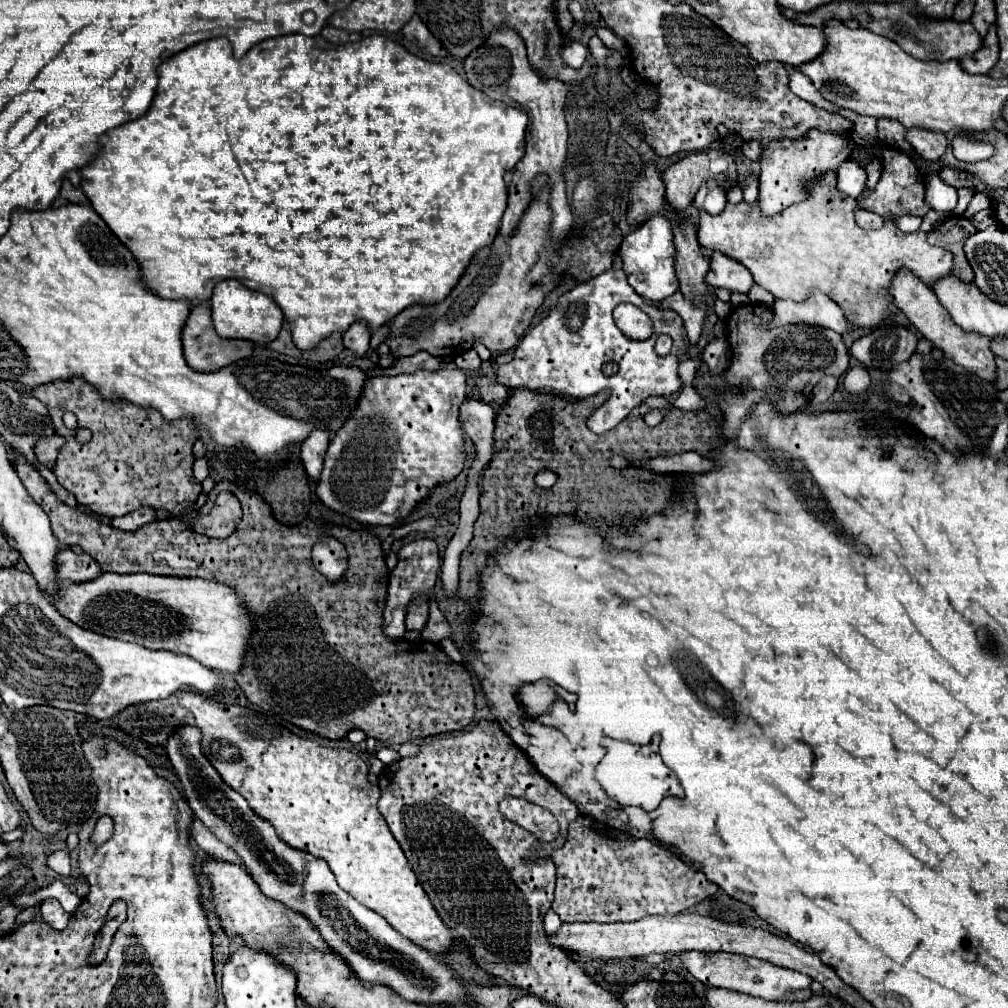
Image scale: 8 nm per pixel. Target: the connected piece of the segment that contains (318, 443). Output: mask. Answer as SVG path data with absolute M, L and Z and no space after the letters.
M316 430L312 432L312 436L308 436L308 440L302 442L302 464L308 472L308 476L312 476L314 480L320 478L322 472L322 464L324 464L324 454L328 448L328 440L330 440L330 432L322 432Z

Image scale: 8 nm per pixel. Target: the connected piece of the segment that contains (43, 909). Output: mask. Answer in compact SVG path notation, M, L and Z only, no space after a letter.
M50 898L50 900L44 900L40 904L40 914L44 918L44 922L48 922L54 930L64 930L68 920L70 920L70 914L64 912L64 908L60 906L58 900Z

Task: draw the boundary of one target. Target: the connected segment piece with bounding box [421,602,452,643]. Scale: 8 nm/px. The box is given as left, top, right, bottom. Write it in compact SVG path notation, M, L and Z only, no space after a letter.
M430 602L430 614L426 627L421 631L425 640L433 643L440 642L443 638L450 638L452 629L443 616L436 602Z

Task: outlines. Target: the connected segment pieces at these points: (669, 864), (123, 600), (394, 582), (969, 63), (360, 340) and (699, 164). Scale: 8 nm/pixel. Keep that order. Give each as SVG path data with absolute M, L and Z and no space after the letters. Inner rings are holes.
M578 816L568 826L566 844L552 852L552 860L558 870L552 910L562 922L632 922L644 916L674 916L718 890L666 846L612 830L588 816Z
M102 574L100 578L88 582L70 582L58 580L56 586L58 600L54 602L56 610L64 614L70 622L80 628L92 630L102 636L118 638L124 642L136 642L148 650L168 650L176 654L190 656L204 664L206 668L236 674L242 666L244 652L248 650L248 638L252 620L246 614L244 604L238 594L214 580L202 578L174 578L174 576L154 576L154 574Z
M416 540L412 544L402 546L402 550L398 552L398 564L390 574L390 586L388 586L386 608L384 608L384 634L390 640L404 638L406 608L408 608L414 594L418 594L418 592L428 594L434 588L438 570L440 570L440 556L438 556L438 546L434 546L432 540ZM390 610L392 610L392 616L390 616Z
M990 26L982 50L976 50L972 56L960 60L960 66L968 74L986 74L996 62L998 62L998 36L996 36L996 26Z
M356 322L344 332L344 346L354 350L360 356L366 354L368 344L370 344L370 328L368 328L368 324Z
M702 150L702 152L692 152L688 156L684 156L682 160L674 162L672 166L668 166L666 172L662 174L662 180L666 182L666 200L670 202L670 206L676 212L682 212L692 204L702 182L716 180L718 186L722 186L724 190L730 190L738 180L738 172L736 172L736 164L730 154L726 154L722 150Z

